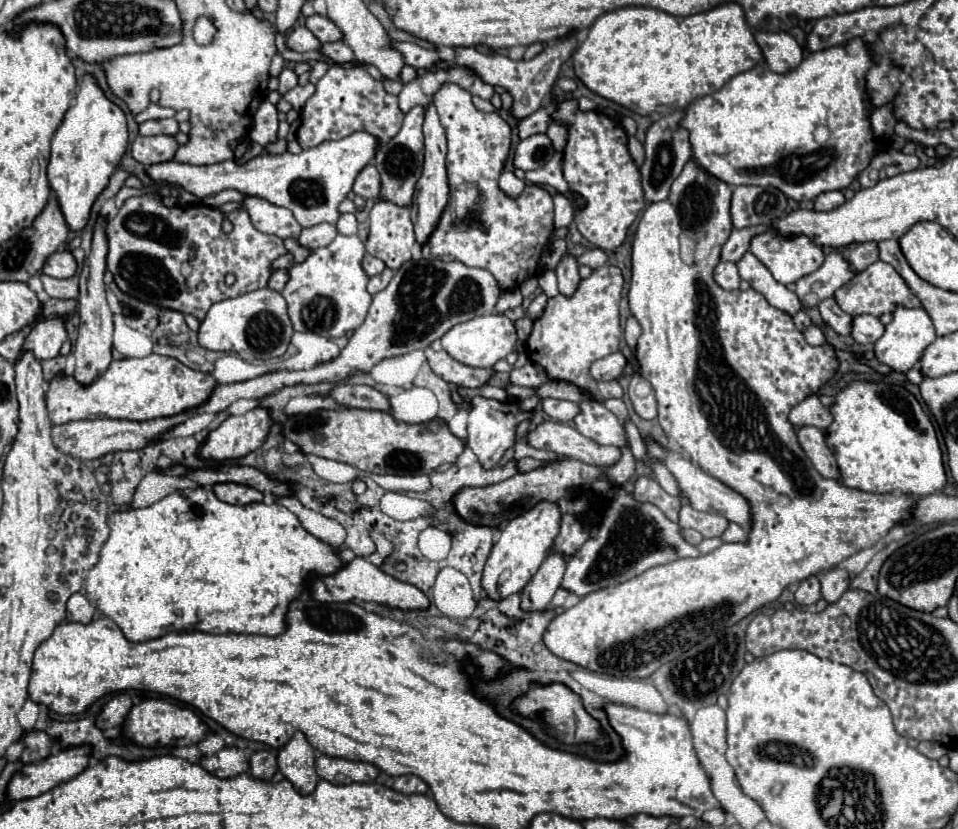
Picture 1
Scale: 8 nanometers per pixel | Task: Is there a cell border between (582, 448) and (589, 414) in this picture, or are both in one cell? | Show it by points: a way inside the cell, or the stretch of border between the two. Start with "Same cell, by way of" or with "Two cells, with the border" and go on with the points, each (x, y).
Two cells, with the border (572, 423), (584, 437), (600, 445), (615, 445), (621, 448)

